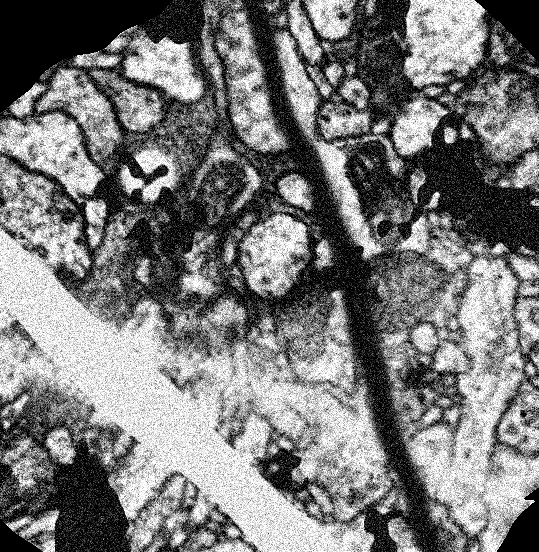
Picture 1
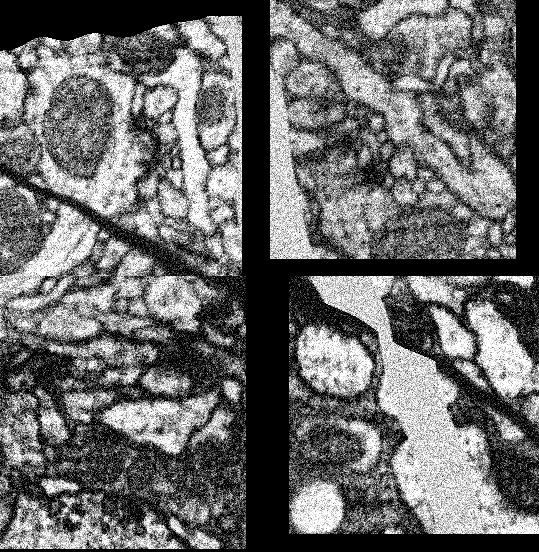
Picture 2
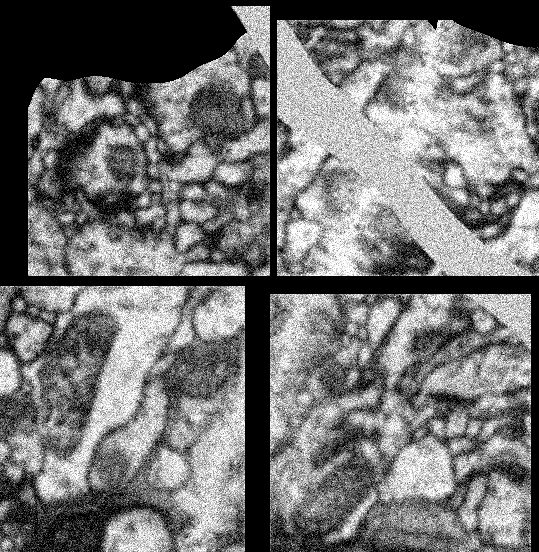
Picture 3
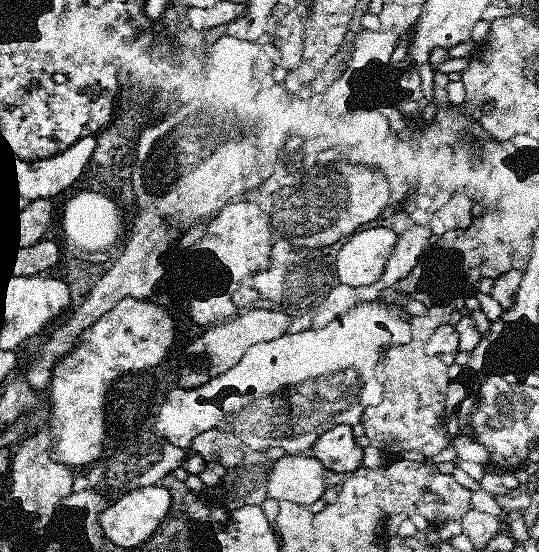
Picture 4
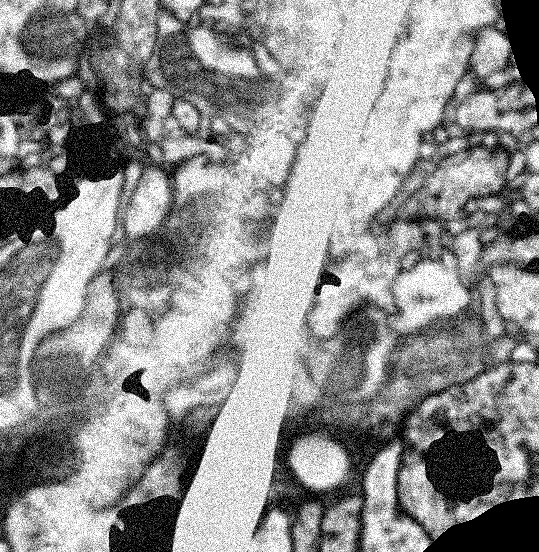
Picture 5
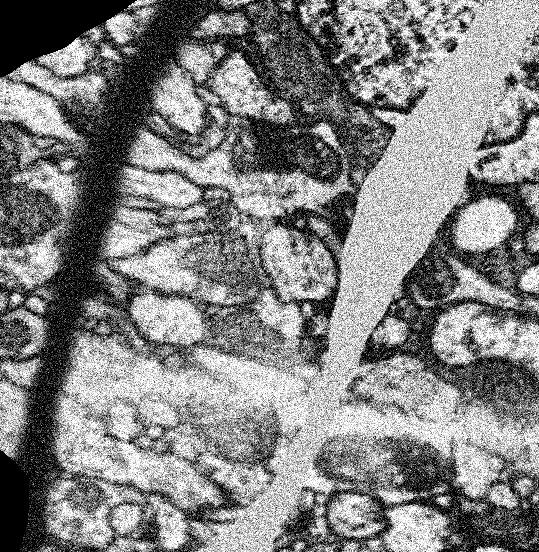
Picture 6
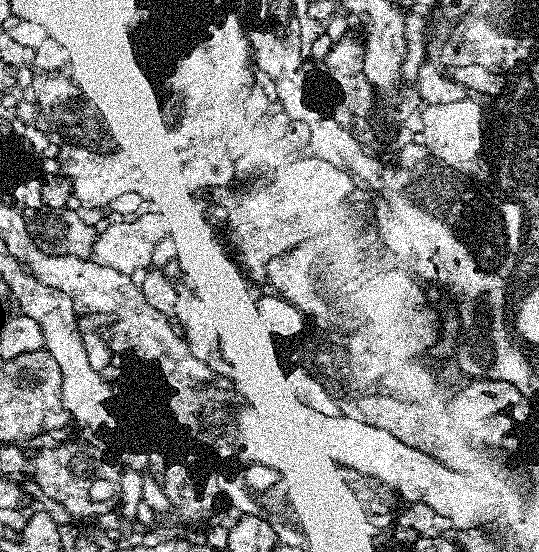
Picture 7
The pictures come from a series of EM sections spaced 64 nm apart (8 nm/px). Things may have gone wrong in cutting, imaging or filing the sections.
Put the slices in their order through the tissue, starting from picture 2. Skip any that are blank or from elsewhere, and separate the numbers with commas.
2, 1, 6, 7, 4, 3, 5

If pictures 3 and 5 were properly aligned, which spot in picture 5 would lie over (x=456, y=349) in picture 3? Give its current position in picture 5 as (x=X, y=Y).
(x=410, y=181)

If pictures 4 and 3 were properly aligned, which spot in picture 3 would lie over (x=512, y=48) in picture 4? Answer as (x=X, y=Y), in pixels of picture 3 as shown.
(x=510, y=157)

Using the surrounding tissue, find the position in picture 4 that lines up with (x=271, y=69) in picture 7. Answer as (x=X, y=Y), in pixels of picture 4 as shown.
(x=410, y=22)

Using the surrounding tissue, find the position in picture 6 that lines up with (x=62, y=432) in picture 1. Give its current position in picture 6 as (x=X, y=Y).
(x=242, y=33)

